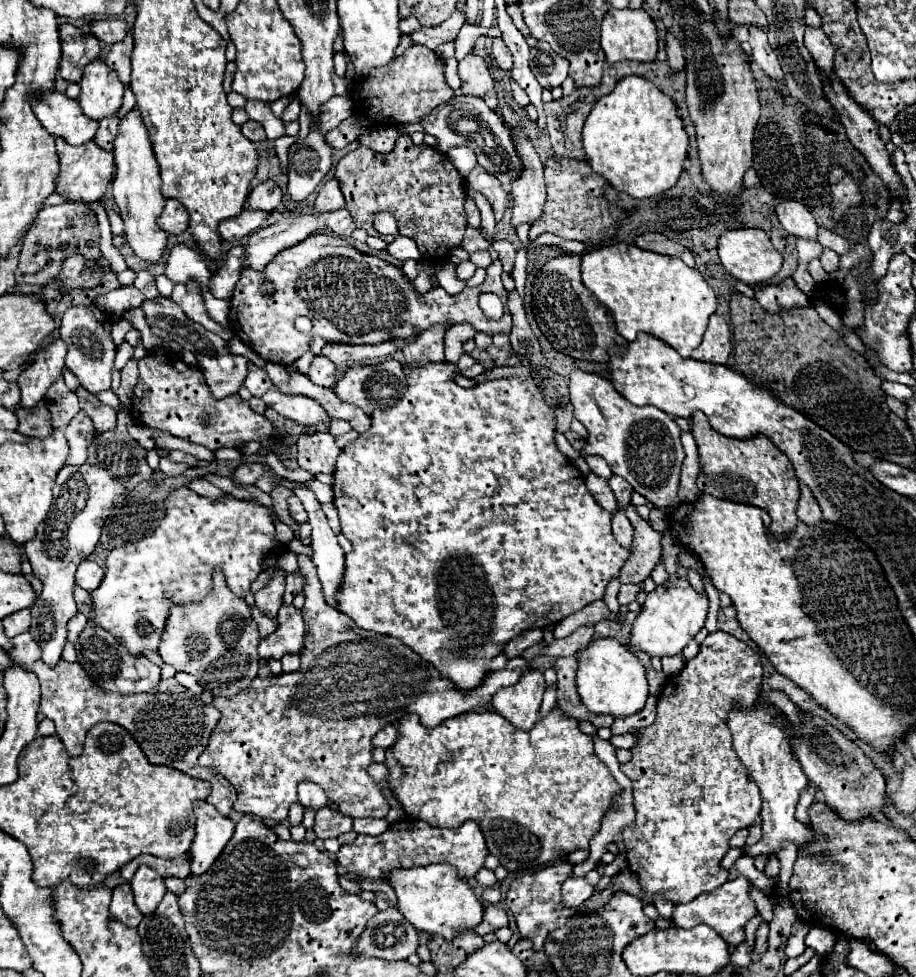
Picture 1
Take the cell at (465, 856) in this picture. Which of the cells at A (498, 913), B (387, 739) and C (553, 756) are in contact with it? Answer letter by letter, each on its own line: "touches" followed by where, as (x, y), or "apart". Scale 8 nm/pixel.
A: apart
B: apart
C: touches (454, 827)

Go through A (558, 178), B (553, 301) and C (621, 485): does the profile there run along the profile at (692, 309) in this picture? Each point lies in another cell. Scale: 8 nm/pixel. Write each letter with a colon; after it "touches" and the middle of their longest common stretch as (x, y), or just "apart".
A: touches (599, 244)
B: touches (601, 302)
C: apart

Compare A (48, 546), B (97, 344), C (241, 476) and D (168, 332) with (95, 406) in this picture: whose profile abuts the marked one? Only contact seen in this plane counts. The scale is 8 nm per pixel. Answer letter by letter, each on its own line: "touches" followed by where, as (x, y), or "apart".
A: touches (114, 428)
B: touches (87, 390)
C: apart
D: apart

